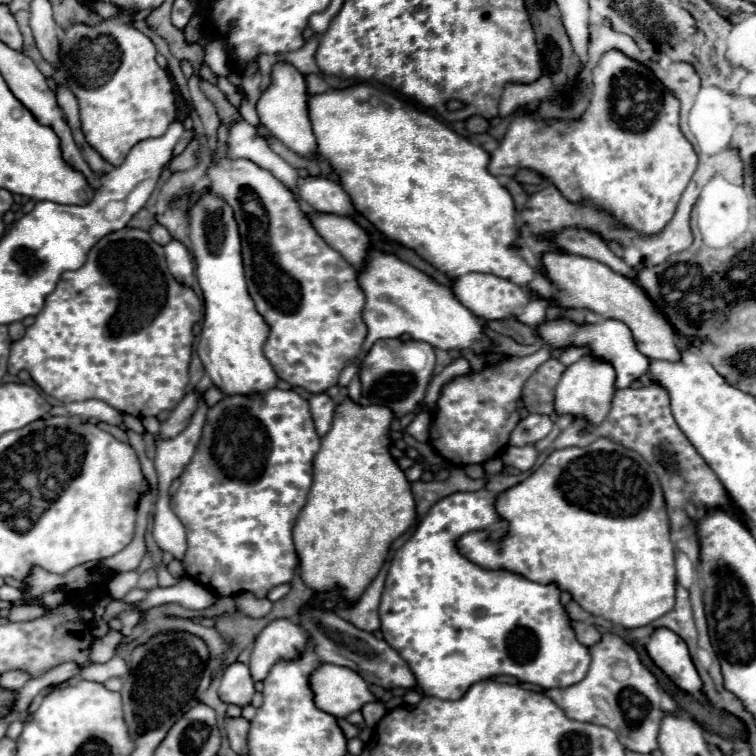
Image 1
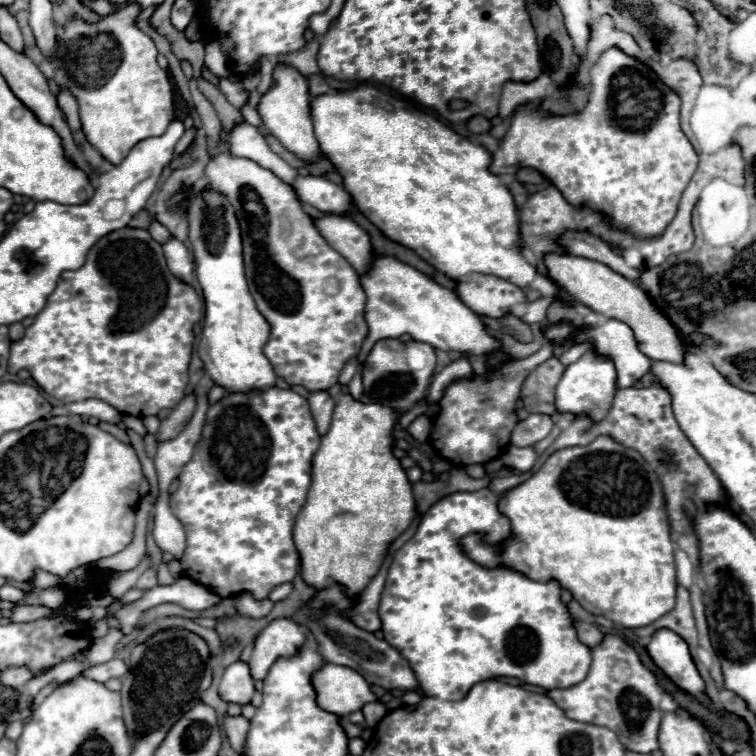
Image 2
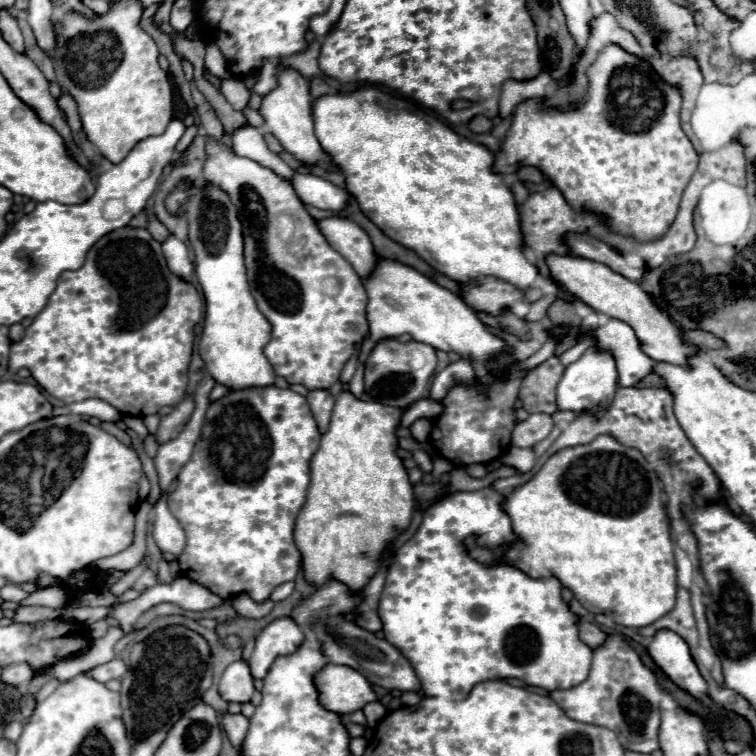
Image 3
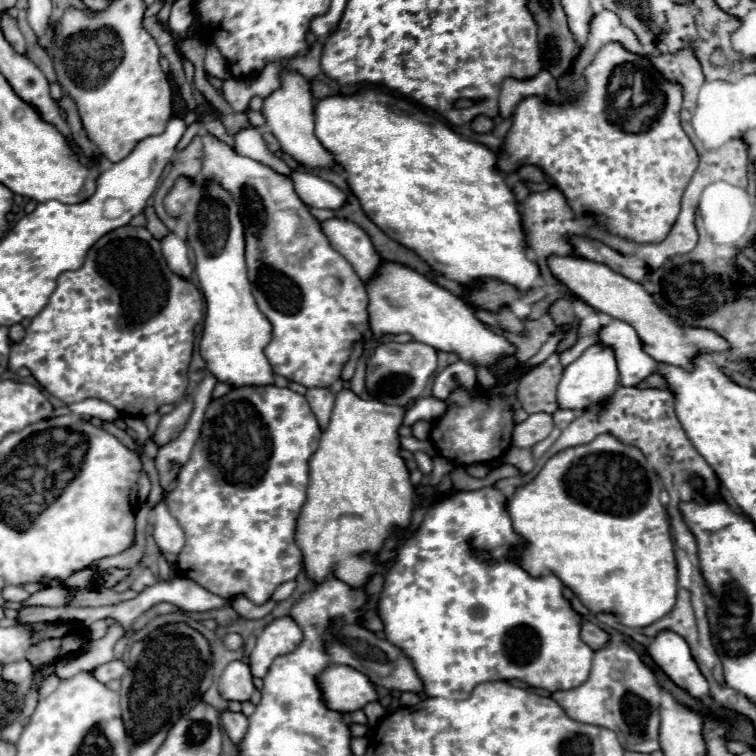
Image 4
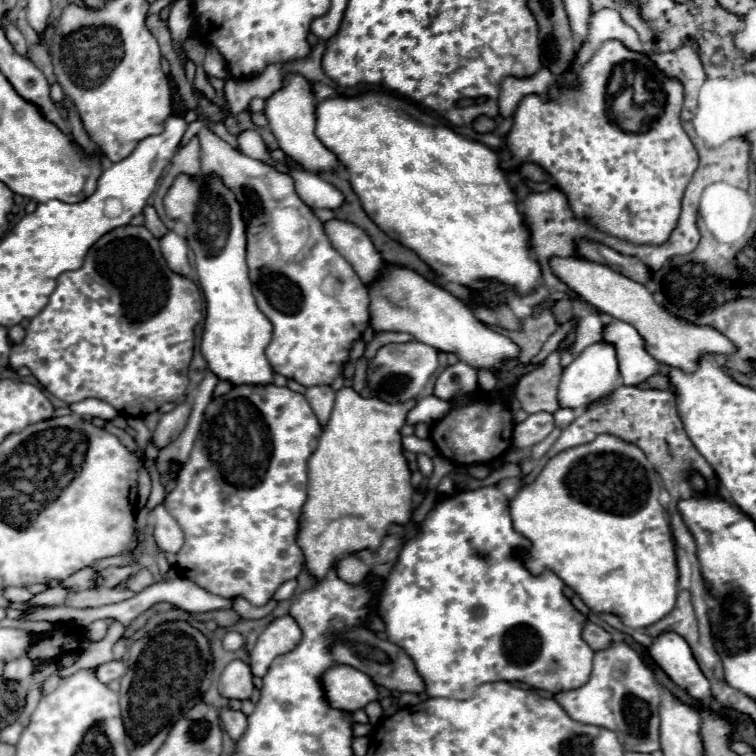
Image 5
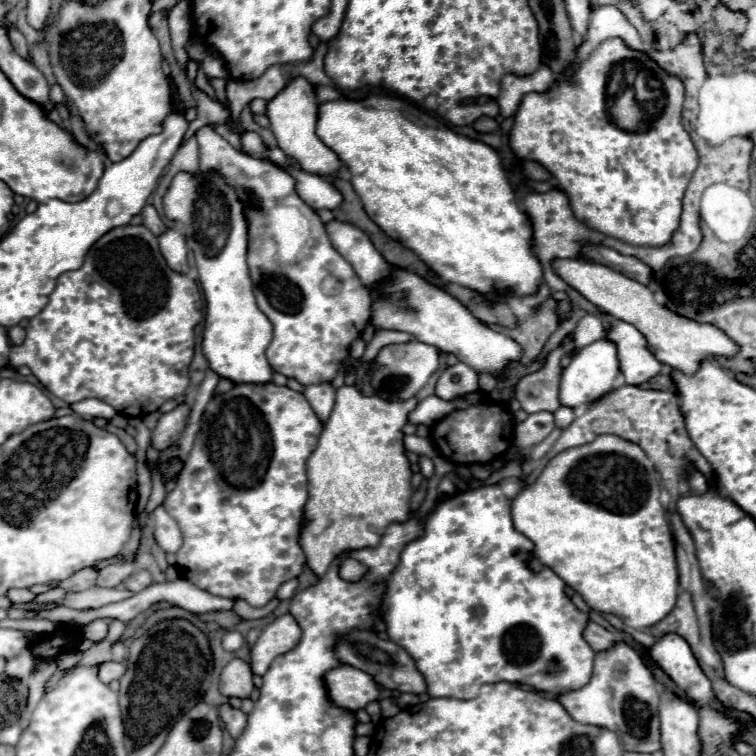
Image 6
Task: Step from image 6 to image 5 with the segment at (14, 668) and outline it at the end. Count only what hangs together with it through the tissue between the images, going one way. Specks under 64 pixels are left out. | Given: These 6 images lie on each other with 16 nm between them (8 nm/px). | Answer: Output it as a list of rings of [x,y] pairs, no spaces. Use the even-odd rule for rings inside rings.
[[[28,654],[10,660],[4,668],[4,676],[8,680],[20,680],[20,682],[26,682],[32,672],[34,672],[34,662],[28,658]]]

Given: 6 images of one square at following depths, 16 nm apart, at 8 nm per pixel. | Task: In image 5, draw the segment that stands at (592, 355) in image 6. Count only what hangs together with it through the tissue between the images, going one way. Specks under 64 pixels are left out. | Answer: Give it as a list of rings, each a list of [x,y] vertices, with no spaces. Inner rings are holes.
[[[598,340],[584,348],[578,358],[572,360],[570,366],[564,368],[560,386],[558,386],[558,402],[564,408],[578,408],[584,404],[598,402],[600,398],[612,394],[614,390],[623,385],[623,379],[618,370],[618,360],[616,360],[616,348],[610,342]]]

